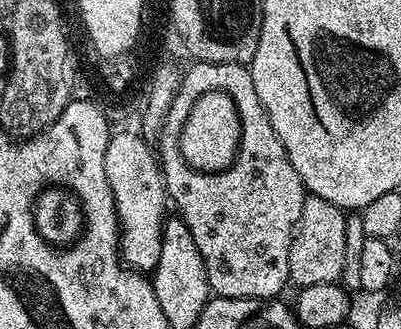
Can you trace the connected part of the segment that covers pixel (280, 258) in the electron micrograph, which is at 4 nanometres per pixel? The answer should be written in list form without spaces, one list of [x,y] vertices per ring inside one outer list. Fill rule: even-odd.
[[[220,62],[190,63],[192,66],[182,71],[179,87],[173,96],[173,104],[169,104],[169,112],[165,112],[163,126],[157,135],[157,157],[159,169],[163,171],[163,187],[167,189],[170,205],[177,209],[178,217],[193,232],[193,240],[197,243],[197,252],[201,252],[201,260],[205,260],[205,272],[211,285],[212,295],[220,298],[257,298],[275,300],[291,282],[289,272],[289,254],[291,241],[295,239],[295,228],[301,220],[303,205],[308,198],[308,191],[303,185],[301,176],[297,176],[297,168],[289,164],[289,156],[285,152],[285,144],[273,132],[273,124],[269,124],[269,112],[265,112],[265,104],[261,104],[261,96],[257,96],[257,88],[253,88],[253,76],[244,64],[221,64]],[[219,90],[227,94],[236,104],[240,116],[242,134],[239,152],[231,166],[219,173],[200,173],[191,167],[182,156],[179,141],[182,129],[189,119],[190,109],[203,93]]]

